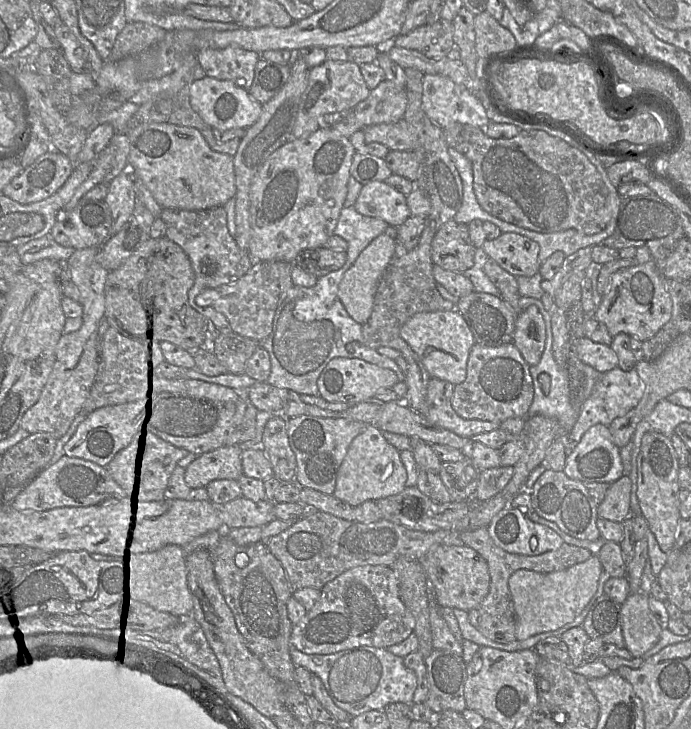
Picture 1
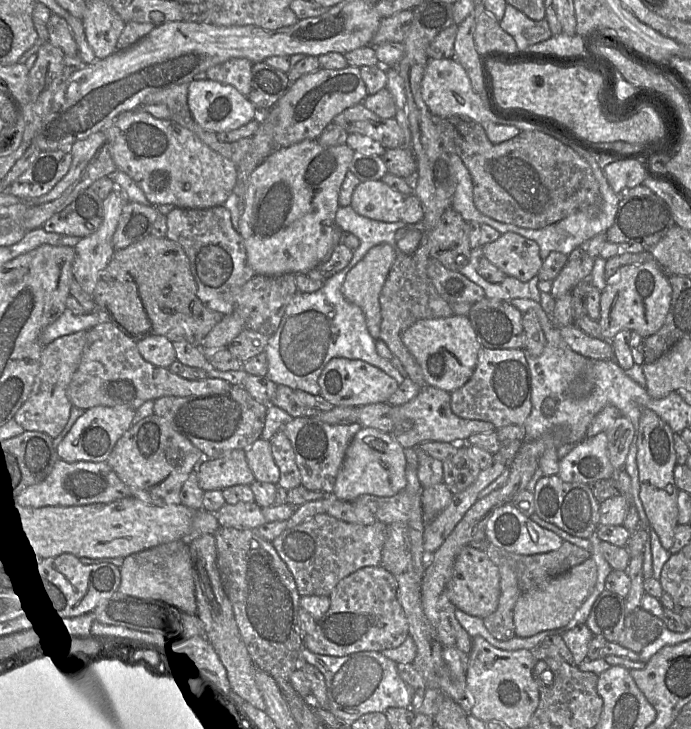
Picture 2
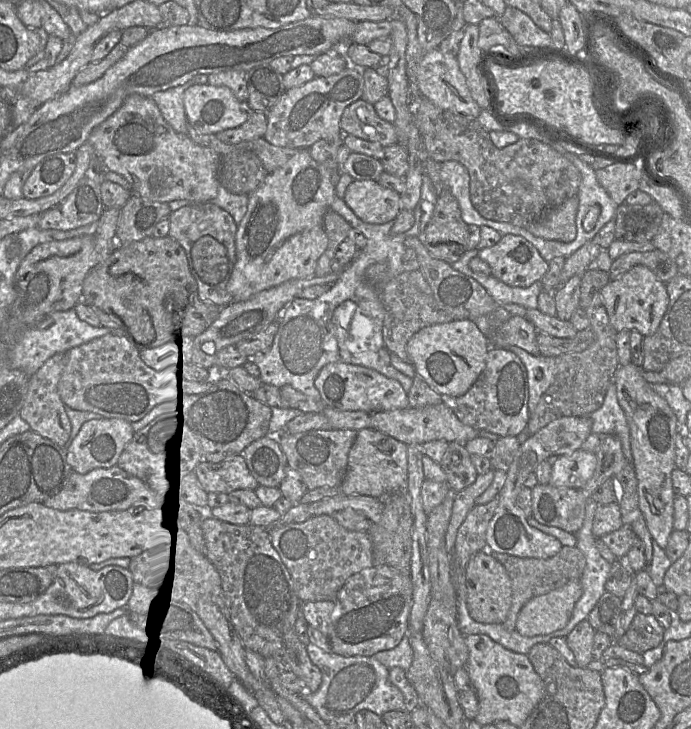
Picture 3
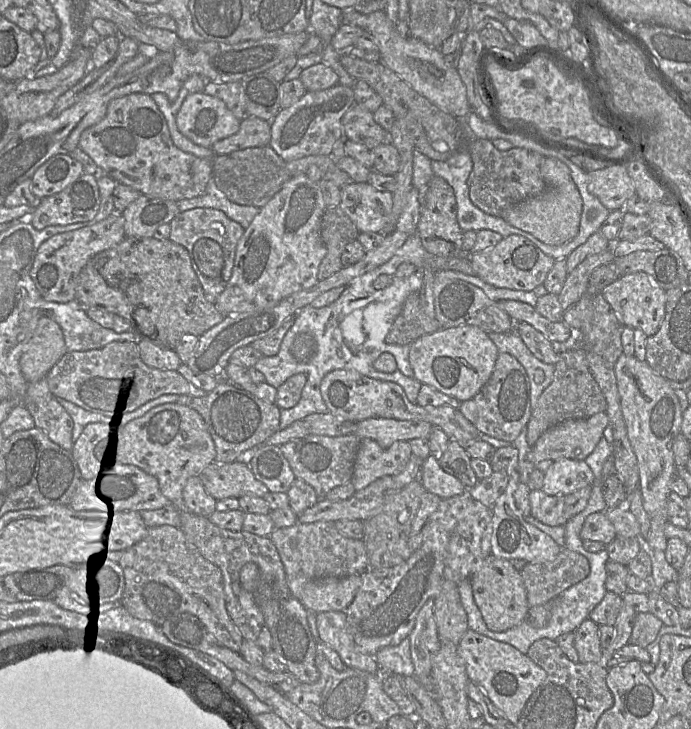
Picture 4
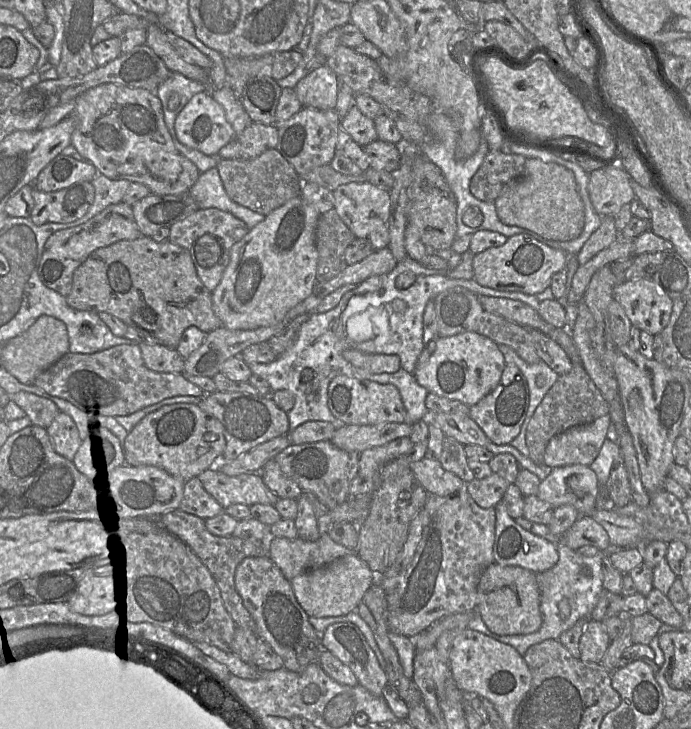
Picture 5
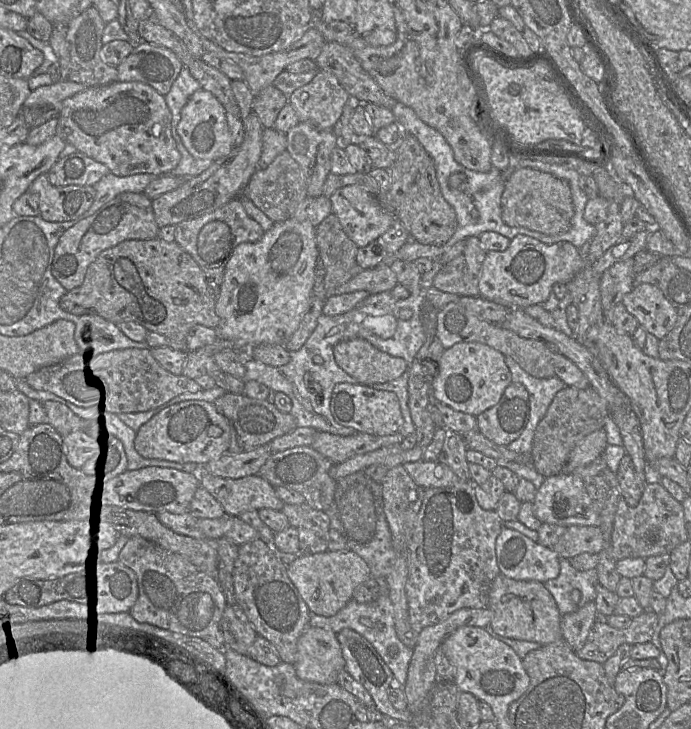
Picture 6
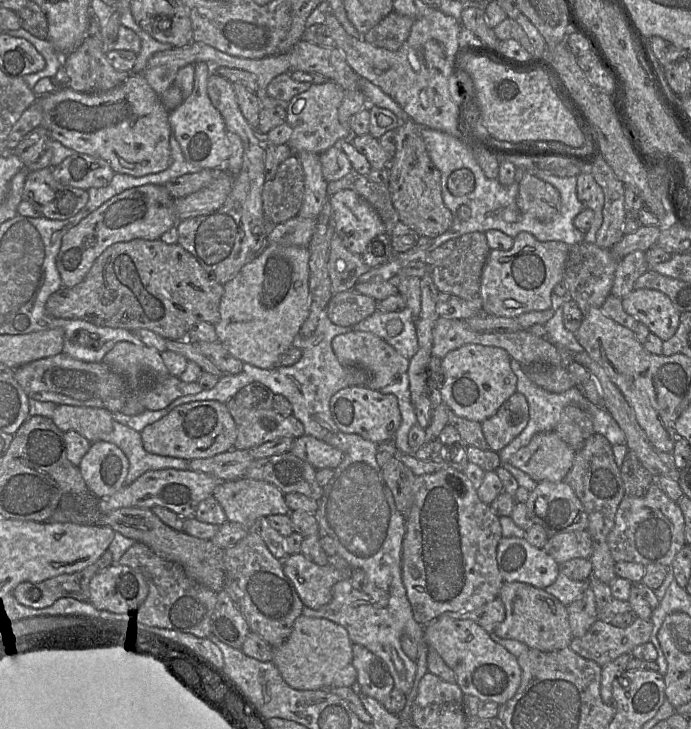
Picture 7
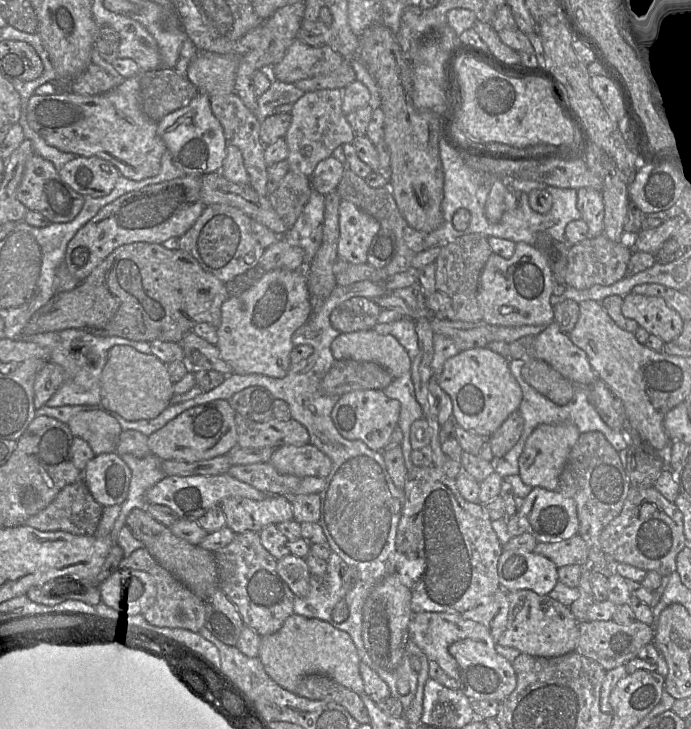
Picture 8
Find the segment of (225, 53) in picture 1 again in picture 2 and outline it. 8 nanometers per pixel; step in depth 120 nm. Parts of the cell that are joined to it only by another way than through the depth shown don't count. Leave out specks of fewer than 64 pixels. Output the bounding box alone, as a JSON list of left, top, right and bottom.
[205,58,253,95]

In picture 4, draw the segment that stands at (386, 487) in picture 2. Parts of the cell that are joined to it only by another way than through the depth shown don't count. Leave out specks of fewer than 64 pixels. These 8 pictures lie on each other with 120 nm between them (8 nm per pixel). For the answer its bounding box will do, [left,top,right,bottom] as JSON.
[350,439,411,491]

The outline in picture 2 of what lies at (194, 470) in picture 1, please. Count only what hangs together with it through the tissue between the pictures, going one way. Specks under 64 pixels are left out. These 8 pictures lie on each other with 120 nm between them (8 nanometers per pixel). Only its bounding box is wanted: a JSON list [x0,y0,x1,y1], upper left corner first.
[196,449,255,492]

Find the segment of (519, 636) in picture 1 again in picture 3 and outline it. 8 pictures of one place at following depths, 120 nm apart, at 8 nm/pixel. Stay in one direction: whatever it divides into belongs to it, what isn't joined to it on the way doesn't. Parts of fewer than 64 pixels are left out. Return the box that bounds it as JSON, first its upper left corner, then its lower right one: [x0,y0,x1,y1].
[515,578,581,637]

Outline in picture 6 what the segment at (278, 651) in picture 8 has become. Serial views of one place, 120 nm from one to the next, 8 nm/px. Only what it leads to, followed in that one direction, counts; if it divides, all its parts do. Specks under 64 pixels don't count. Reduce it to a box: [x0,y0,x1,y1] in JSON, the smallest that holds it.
[294,626,345,684]

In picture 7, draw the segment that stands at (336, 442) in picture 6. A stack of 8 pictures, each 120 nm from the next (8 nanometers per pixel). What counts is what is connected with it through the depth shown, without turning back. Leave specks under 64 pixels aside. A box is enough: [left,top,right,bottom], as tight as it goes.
[290,434,343,470]

